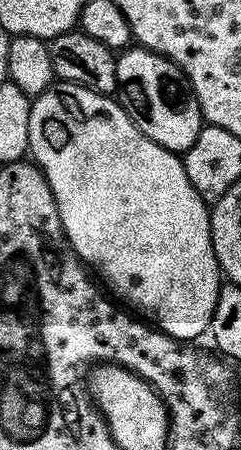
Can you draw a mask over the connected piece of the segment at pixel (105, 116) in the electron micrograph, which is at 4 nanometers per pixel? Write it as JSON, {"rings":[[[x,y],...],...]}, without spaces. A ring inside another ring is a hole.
{"rings":[[[54,82],[49,85],[46,92],[32,97],[31,120],[27,122],[27,138],[29,139],[28,155],[47,178],[51,186],[51,194],[55,194],[64,239],[68,247],[72,248],[73,253],[77,255],[77,259],[88,265],[98,277],[101,275],[126,300],[124,303],[130,309],[138,308],[133,310],[152,321],[159,331],[166,332],[171,338],[182,342],[197,342],[201,335],[206,335],[211,326],[211,318],[215,314],[219,290],[223,283],[223,273],[221,267],[217,265],[217,255],[213,249],[213,239],[209,229],[210,205],[198,194],[195,186],[191,186],[184,159],[178,153],[167,151],[163,146],[151,142],[151,138],[143,135],[113,96],[104,96],[78,84],[64,82]]]}

